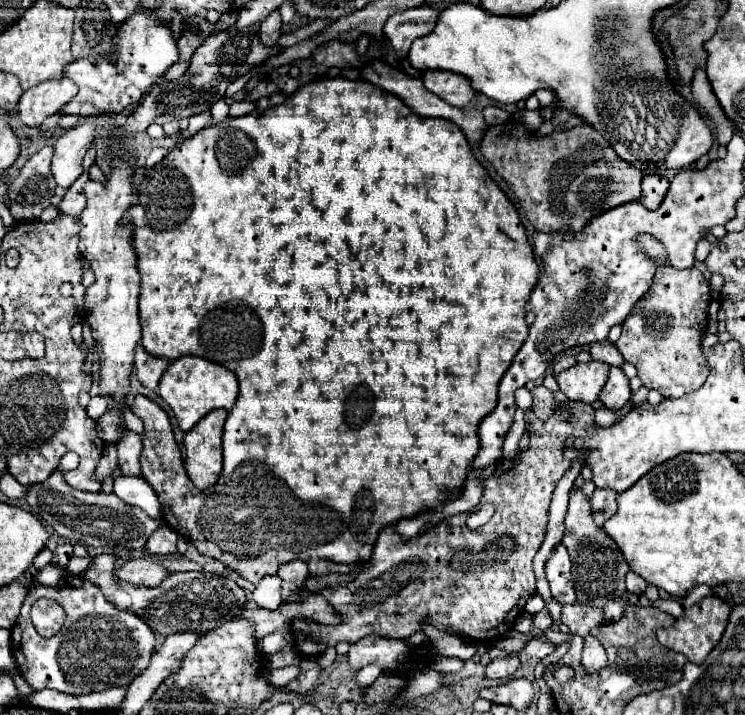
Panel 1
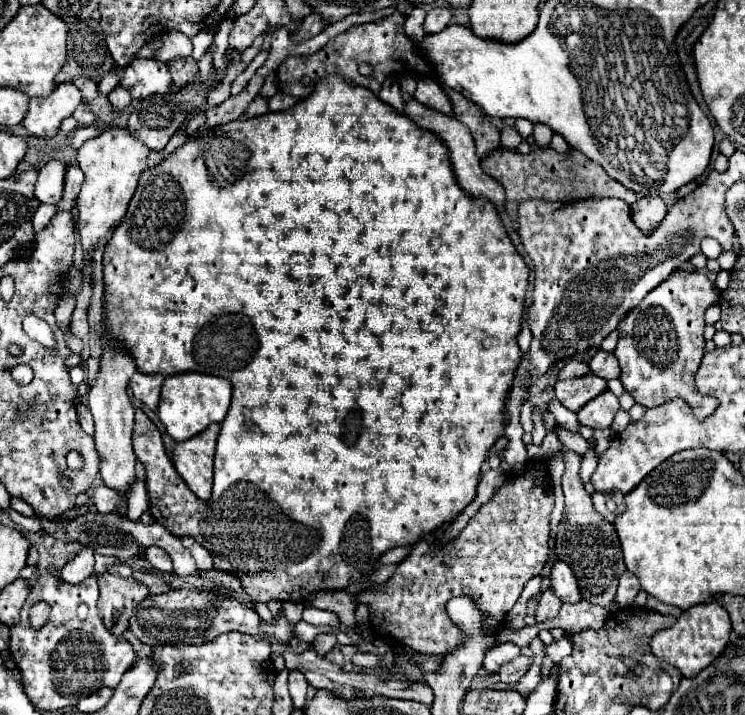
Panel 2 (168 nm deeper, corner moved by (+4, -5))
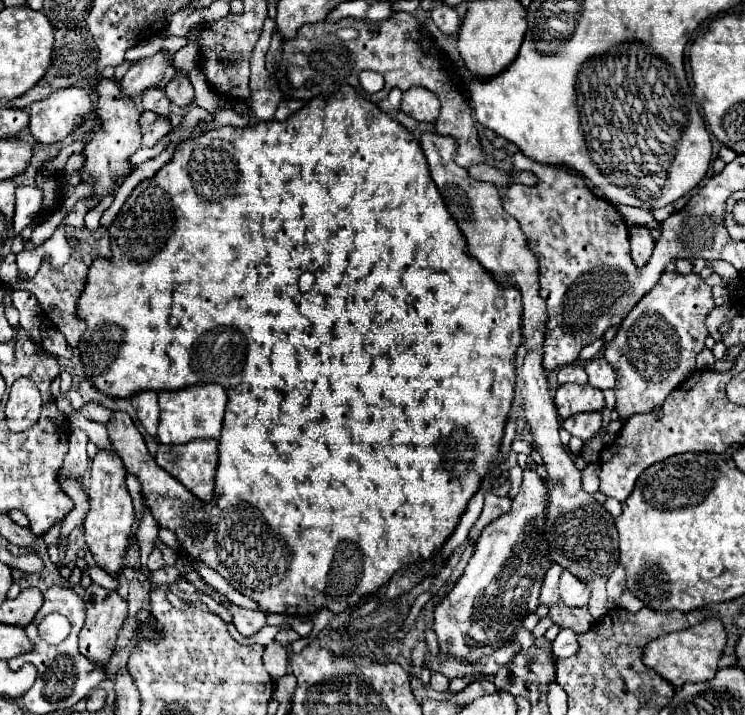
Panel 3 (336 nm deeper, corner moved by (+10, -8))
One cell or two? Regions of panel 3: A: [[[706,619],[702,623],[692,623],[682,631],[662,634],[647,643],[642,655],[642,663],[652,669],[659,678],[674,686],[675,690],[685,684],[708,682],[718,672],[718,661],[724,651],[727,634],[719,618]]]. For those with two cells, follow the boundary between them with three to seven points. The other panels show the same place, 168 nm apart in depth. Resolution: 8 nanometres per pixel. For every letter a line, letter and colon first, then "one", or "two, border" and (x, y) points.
A: one

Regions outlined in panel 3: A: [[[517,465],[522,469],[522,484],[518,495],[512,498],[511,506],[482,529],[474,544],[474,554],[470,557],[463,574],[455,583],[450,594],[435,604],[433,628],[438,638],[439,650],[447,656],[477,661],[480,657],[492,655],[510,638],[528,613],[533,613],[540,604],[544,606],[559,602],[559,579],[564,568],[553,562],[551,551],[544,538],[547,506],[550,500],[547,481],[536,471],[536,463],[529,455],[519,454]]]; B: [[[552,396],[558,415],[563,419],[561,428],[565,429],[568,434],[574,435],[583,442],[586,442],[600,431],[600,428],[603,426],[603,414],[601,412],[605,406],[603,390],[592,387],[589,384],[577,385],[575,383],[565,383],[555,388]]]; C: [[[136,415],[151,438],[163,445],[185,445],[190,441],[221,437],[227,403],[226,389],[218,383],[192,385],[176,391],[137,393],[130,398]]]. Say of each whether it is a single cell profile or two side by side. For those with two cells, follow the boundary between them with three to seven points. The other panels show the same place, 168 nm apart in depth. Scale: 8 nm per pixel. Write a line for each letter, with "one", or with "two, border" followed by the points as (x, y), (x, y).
A: two, border (553, 562), (547, 569), (540, 587), (538, 598), (541, 603)
B: two, border (600, 412), (578, 413), (568, 416), (563, 420)
C: two, border (158, 394), (159, 419), (156, 429), (157, 439)

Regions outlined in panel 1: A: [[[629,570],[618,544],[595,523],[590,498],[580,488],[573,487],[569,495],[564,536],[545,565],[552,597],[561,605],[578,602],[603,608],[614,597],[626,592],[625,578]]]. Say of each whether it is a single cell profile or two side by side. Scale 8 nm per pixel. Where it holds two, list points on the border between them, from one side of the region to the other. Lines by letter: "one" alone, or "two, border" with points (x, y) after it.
A: two, border (561, 541), (570, 557), (570, 574), (577, 601)

